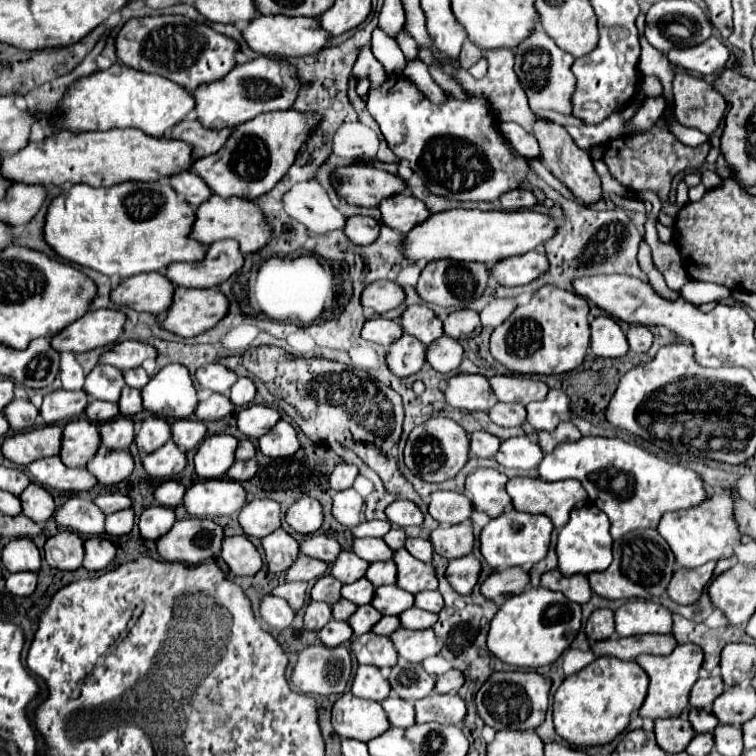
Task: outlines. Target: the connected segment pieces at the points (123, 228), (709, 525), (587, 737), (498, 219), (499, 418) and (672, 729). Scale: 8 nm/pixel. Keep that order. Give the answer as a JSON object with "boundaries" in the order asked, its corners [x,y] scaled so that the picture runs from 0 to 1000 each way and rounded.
{"boundaries":[[[[222,237],[190,242],[190,239],[164,239],[156,245],[148,245],[143,250],[124,250],[116,245],[95,245],[87,253],[82,253],[77,261],[69,263],[61,279],[58,292],[58,319],[87,345],[103,348],[108,353],[132,358],[143,366],[159,364],[172,366],[183,361],[193,361],[198,356],[214,358],[225,348],[259,348],[267,345],[267,329],[262,319],[249,316],[249,308],[257,295],[257,279],[241,261],[225,250]]],[[[960,649],[944,655],[934,663],[934,668],[926,668],[923,673],[889,676],[876,681],[868,700],[886,721],[894,745],[899,745],[902,750],[926,750],[937,742],[960,739],[971,731],[971,724],[979,718],[981,710],[976,705],[976,694],[971,694],[971,676],[966,668],[966,657],[960,657]]],[[[791,869],[770,888],[746,898],[733,917],[733,964],[754,985],[780,988],[812,980],[833,956],[836,940],[844,940],[857,911],[857,896],[839,874],[812,874]]],[[[593,276],[569,284],[553,295],[534,316],[532,337],[545,348],[569,348],[579,343],[632,345],[653,351],[664,340],[698,335],[720,324],[735,303],[735,292],[712,279],[635,279],[635,276]]],[[[656,533],[646,549],[661,565],[683,565],[696,557],[696,541],[693,536],[685,536],[685,533],[675,533],[675,536]]],[[[907,948],[865,954],[865,970],[870,988],[878,991],[881,996],[902,996],[913,983],[913,978],[921,972],[918,964],[913,964]]]]}

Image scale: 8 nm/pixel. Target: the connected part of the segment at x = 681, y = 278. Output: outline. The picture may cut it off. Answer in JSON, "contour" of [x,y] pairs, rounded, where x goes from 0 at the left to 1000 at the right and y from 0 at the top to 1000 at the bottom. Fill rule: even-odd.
{"contour":[[[849,253],[844,255],[847,263],[852,266],[860,266],[862,269],[862,278],[852,298],[853,310],[852,317],[862,329],[862,345],[865,345],[865,353],[878,364],[881,369],[881,377],[892,385],[899,385],[899,380],[913,369],[910,358],[907,358],[907,351],[894,329],[892,321],[876,321],[870,316],[870,307],[868,303],[868,290],[870,282],[873,282],[873,263],[865,253]]]}

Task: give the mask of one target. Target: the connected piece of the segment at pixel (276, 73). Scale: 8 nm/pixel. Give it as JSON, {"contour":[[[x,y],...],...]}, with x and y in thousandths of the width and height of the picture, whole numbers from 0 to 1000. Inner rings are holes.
{"contour":[[[339,75],[323,86],[312,86],[302,99],[296,99],[288,107],[262,112],[257,120],[259,134],[259,152],[262,160],[272,171],[296,171],[296,168],[312,168],[331,157],[336,157],[341,149],[352,147],[373,147],[384,144],[394,126],[394,104],[386,99],[386,89],[360,75]]]}

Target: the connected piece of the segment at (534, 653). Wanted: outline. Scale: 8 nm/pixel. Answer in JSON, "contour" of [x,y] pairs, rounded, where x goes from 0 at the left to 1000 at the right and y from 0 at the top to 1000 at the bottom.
{"contour":[[[722,776],[701,779],[688,787],[677,787],[659,806],[653,819],[648,821],[646,835],[646,861],[661,874],[680,882],[717,882],[733,877],[757,851],[762,837],[767,835],[767,800],[757,798],[738,782],[728,782]]]}

